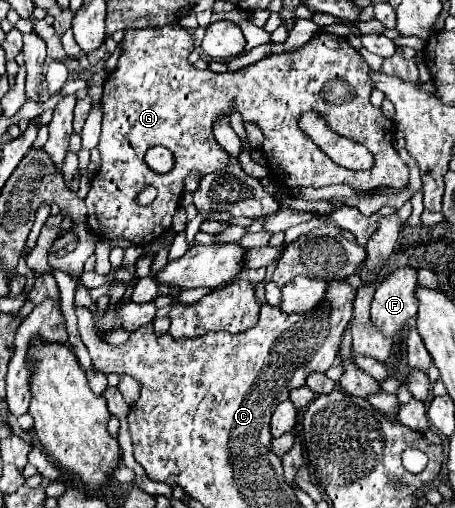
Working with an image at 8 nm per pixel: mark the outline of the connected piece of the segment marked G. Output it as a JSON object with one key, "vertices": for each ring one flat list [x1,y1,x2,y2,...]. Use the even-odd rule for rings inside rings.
{"vertices":[[169,23,169,25,163,25,163,27,127,29,127,31,125,31,125,37,123,37,123,41,121,41,121,47,123,47,123,55,119,57,119,65,117,65,117,69,107,77,107,81,105,81,105,85,103,85,103,99,101,99,101,107,103,107,103,129,101,129,101,141,99,141,101,169,99,169,97,175,93,177,91,189,89,189,89,197,87,197,87,201,85,201,85,203,87,203,87,225,91,227,93,233,103,235,105,239,127,239,127,241,131,241,131,243,135,243,135,245,145,245,145,243,151,243,153,239,165,235,165,231,171,227,173,213,175,213,177,207,179,207,179,197,181,197,181,193,183,193,183,181,185,181,185,177,187,177,187,173,189,173,187,167,181,167,181,169,179,169,177,163,195,163,195,171,201,171,201,175,211,173,211,171,217,171,217,169,223,169,223,167,229,163,229,155,221,149,221,145,217,143,217,139,215,139,215,135,211,133,211,129,213,129,213,117,217,117,217,115,221,115,221,113,227,113,227,115,229,115,229,105,231,105,231,103,237,105,237,109,239,109,243,121,255,123,262,129,265,134,263,153,265,153,265,157,267,157,267,161,269,161,271,173,273,173,273,177,275,177,281,185,285,185,285,187,289,187,289,189,293,189,293,187,321,188,343,184,349,185,349,187,353,187,353,189,371,191,371,189,381,189,381,187,397,187,397,189,401,189,401,187,405,187,405,185,409,183,409,167,399,159,397,151,393,149,393,135,391,135,391,133,395,133,395,125,393,125,393,121,389,121,389,119,381,113,381,109,373,107,371,101,369,101,371,91,373,91,373,85,369,85,369,73,367,73,367,71,369,71,369,65,365,63,365,59,363,59,363,57,347,43,347,39,343,39,343,37,337,37,337,35,331,35,331,33,319,33,319,35,315,35,307,45,303,45,303,47,297,49,297,51,267,55,267,57,263,57,261,61,257,61,255,65,245,67,245,69,241,69,241,71,237,71,237,73,231,73,231,71,227,71,227,73,213,73,213,71,199,71,199,69,195,69,195,67,187,61,189,53,194,49,194,41,187,35,187,31,185,31,181,25,177,25,177,23],[307,109,313,109,313,111,321,113,321,115,327,119,327,125,329,125,335,133,339,133,339,135,343,135,343,137,347,137,347,139,353,139,353,141,357,141,357,143,369,147,369,151,373,153,373,159,375,159,373,169,371,169,371,171,349,171,349,169,343,169,343,167,339,167,337,163,333,163,331,159,325,159,325,153,323,153,321,149,317,149,317,145,307,145,307,137,297,129,297,117,299,117,303,111,307,111],[155,145,163,145,163,147,167,147,167,149,173,153,173,157,175,157,175,167,173,167,169,173,163,173,163,175,161,175,161,173,155,173,155,171,151,171,151,169,147,167,147,163,143,161,145,151,147,151,149,147,155,147],[147,185,153,185,153,187,157,189,157,197,155,197,155,201,153,201,151,205,139,205,135,199,137,199,137,195,139,195]]}

